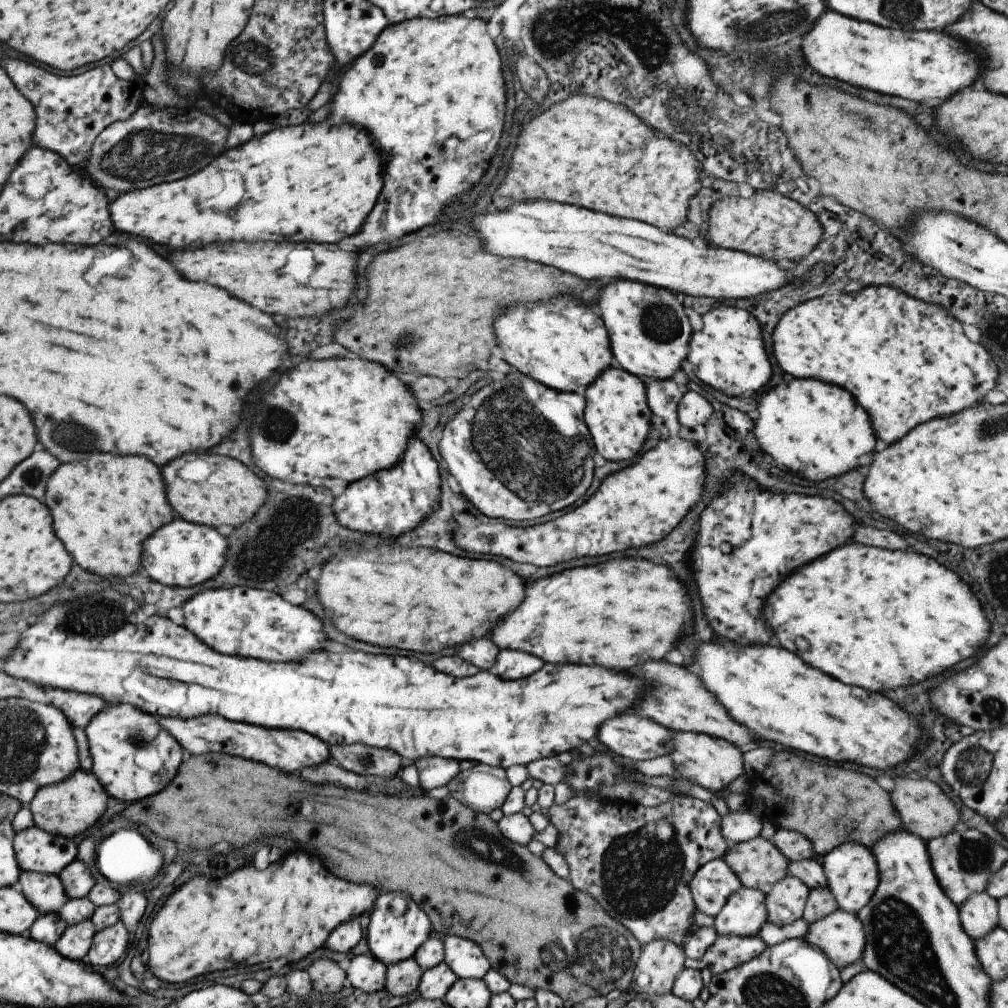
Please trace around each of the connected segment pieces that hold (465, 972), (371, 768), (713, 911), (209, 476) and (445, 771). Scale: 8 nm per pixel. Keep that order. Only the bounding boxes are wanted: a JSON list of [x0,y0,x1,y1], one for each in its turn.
[[442,935,490,979],[329,744,401,778],[688,859,742,917],[161,452,267,528],[415,756,463,793]]

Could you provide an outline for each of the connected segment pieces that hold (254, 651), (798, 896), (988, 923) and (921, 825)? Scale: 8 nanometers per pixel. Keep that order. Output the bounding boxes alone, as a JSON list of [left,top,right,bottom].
[[183,586,323,662],[764,875,808,926],[956,892,997,941],[889,778,959,842]]

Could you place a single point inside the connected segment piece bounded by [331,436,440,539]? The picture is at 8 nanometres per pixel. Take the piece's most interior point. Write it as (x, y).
(391, 502)

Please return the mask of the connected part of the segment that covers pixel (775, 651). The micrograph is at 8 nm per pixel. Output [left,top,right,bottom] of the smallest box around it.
[687,642,921,770]

